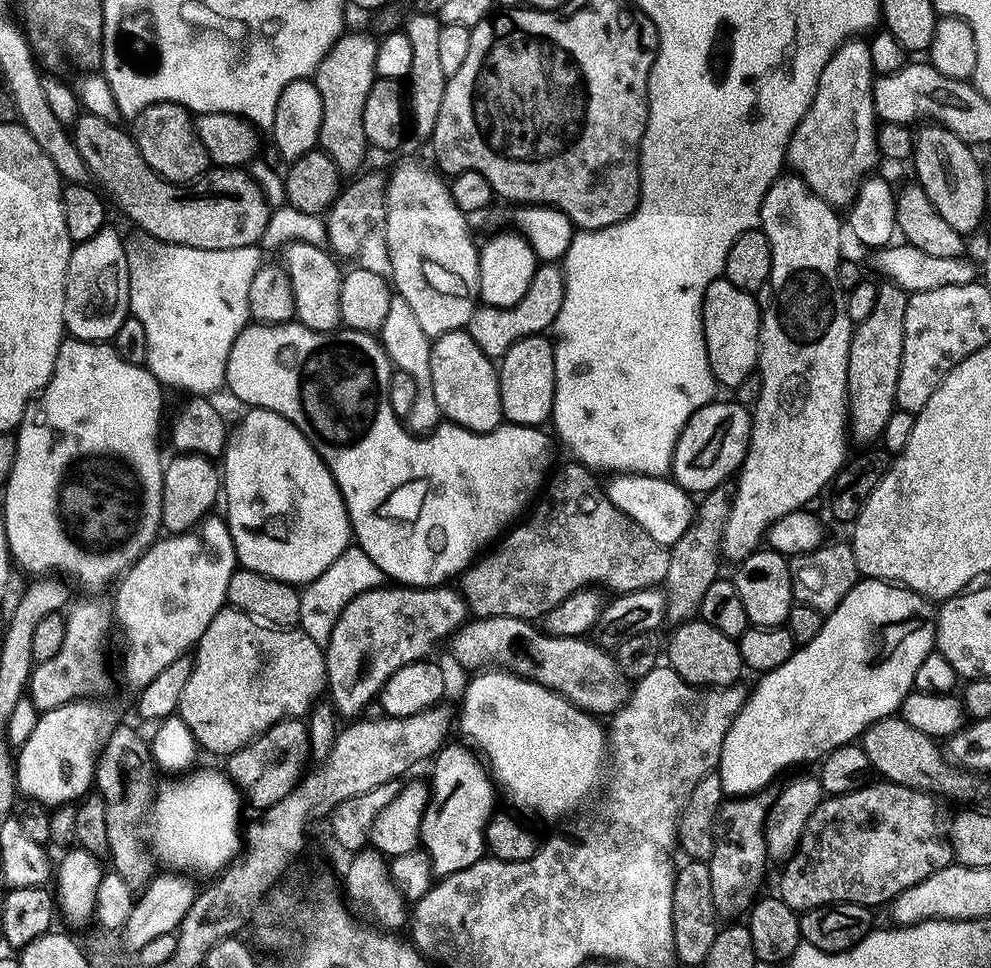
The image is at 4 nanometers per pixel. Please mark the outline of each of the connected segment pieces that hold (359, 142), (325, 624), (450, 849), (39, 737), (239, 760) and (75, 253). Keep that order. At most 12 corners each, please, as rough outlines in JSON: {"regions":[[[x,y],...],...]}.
{"regions":[[[345,31],[314,73],[318,144],[344,174],[370,152],[377,37]],[[350,546],[300,592],[299,631],[324,646],[340,611],[385,583]],[[471,747],[430,764],[420,838],[436,878],[482,859],[497,785]],[[81,698],[39,713],[14,756],[21,797],[89,795],[115,710]],[[280,720],[227,757],[226,774],[263,810],[300,783],[308,725]],[[111,226],[70,254],[64,326],[108,342],[130,316],[126,240]]]}

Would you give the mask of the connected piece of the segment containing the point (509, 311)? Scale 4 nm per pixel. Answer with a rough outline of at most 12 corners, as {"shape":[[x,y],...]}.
{"shape":[[557,263],[537,267],[512,308],[475,307],[466,331],[485,357],[551,329],[563,301]]}

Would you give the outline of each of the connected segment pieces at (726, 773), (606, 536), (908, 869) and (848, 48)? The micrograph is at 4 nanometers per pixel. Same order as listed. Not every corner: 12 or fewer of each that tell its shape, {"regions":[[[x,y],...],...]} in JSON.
{"regions":[[[857,579],[763,673],[722,742],[725,797],[763,793],[899,713],[938,627]],[[585,465],[464,569],[473,617],[663,581],[668,548]],[[889,782],[821,800],[778,895],[877,906],[953,863],[954,816]],[[868,40],[818,78],[787,163],[834,208],[878,159]]]}

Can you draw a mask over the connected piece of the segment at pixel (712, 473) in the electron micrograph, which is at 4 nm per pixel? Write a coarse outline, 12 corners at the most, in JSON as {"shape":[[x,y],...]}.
{"shape":[[712,400],[680,428],[670,472],[711,493],[748,451],[749,421]]}

